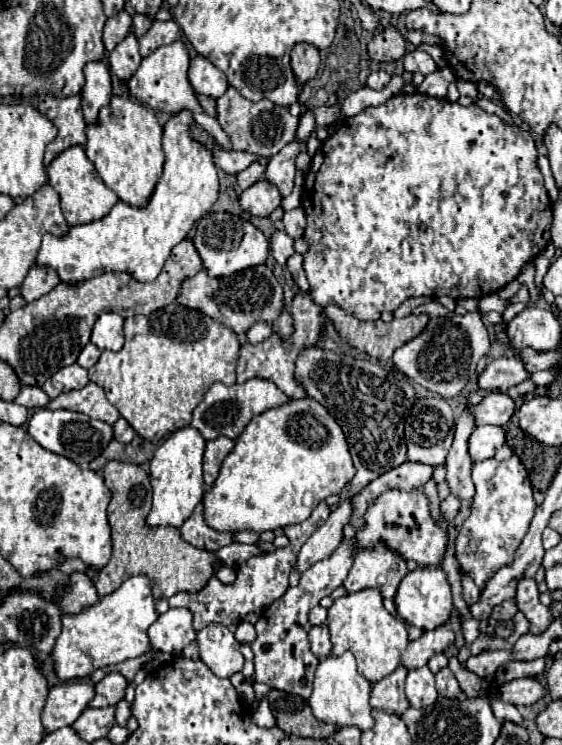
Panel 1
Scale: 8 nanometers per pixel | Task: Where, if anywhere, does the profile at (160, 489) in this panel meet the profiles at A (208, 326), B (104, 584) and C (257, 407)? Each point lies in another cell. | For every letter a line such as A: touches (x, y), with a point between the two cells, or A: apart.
A: touches (172, 432)
B: touches (150, 507)
C: touches (198, 431)

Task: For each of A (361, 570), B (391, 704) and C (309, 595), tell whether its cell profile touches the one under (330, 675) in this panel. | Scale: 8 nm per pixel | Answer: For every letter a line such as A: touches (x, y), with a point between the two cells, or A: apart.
A: apart
B: touches (369, 697)
C: touches (313, 680)

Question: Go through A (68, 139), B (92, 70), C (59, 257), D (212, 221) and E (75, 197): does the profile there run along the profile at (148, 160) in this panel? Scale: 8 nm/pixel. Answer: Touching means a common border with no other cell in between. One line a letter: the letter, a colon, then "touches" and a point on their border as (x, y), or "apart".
A: touches (85, 135)
B: touches (100, 109)
C: touches (156, 183)
D: apart
E: touches (98, 174)

